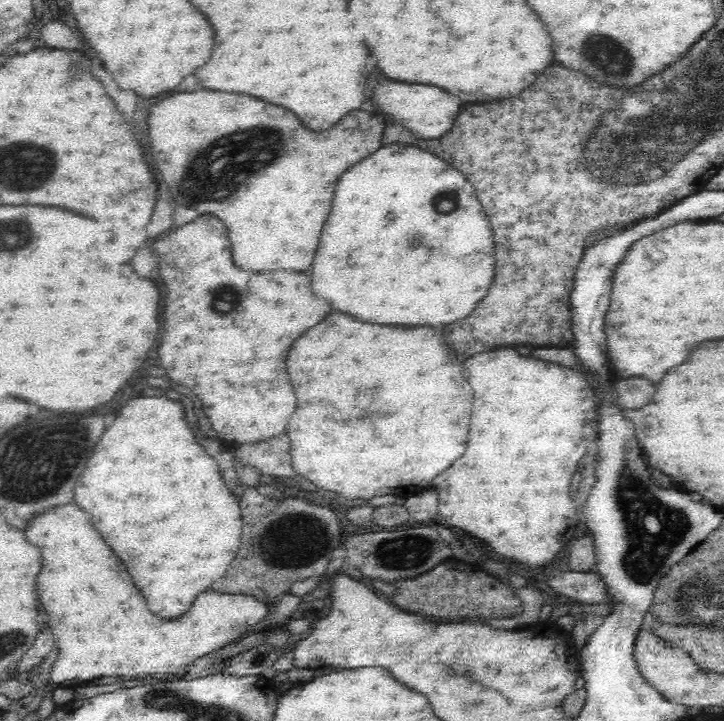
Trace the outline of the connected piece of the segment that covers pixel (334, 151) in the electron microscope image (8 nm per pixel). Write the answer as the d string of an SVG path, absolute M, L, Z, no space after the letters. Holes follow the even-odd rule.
M200 90L194 94L176 94L162 100L158 108L150 110L148 126L152 154L156 160L166 160L164 174L172 176L168 186L174 202L182 208L192 208L198 214L216 216L226 224L236 268L246 272L268 272L278 268L302 272L310 268L318 248L320 230L330 212L334 186L340 174L354 162L366 158L366 154L378 150L384 122L380 116L354 110L342 118L338 126L316 134L304 128L300 120L290 114L290 110L284 112L280 106L272 106L250 96ZM228 186L234 188L230 194Z

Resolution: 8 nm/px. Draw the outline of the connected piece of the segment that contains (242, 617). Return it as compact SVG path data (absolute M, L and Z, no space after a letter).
M70 504L70 506L62 506L62 508L50 508L48 512L32 518L30 526L26 528L26 538L30 538L30 542L34 546L38 546L42 550L42 572L38 576L38 590L42 592L42 604L46 606L46 612L48 612L48 624L52 626L54 630L54 636L56 636L56 646L59 648L57 659L53 663L52 670L50 672L49 682L52 686L57 686L58 689L73 688L76 685L80 685L80 682L90 682L94 678L112 678L112 676L130 676L130 678L136 678L136 676L152 676L152 678L158 678L158 676L167 676L172 674L178 674L178 672L186 672L198 658L204 658L220 648L224 648L226 644L231 644L238 638L248 636L254 630L254 626L264 622L270 614L268 604L256 600L256 597L250 595L233 595L233 594L216 594L216 592L204 592L200 594L200 598L196 598L192 604L192 610L186 612L184 616L180 616L178 620L160 620L156 618L148 608L146 608L146 600L142 598L140 590L132 586L130 582L130 576L124 572L124 566L118 562L118 558L114 558L114 554L110 554L110 548L102 542L98 530L94 530L90 518L86 518L86 514L82 510L78 510L78 506Z

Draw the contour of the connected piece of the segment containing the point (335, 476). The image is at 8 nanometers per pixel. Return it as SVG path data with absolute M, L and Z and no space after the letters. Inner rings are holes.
M332 312L292 344L286 368L298 398L296 412L286 428L292 442L292 466L325 492L334 490L349 500L361 498L368 502L372 496L392 492L392 488L426 488L432 478L454 464L466 450L474 400L462 374L462 362L450 348L444 348L442 328L362 324L348 314ZM326 416L336 416L342 422L378 420L380 424L374 430L366 430L362 440L362 428L338 426L336 434L336 422L328 422Z

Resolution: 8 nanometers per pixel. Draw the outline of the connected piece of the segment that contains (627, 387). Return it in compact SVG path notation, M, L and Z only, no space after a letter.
M618 378L616 389L618 389L617 403L624 410L638 410L652 402L656 386L646 378Z

